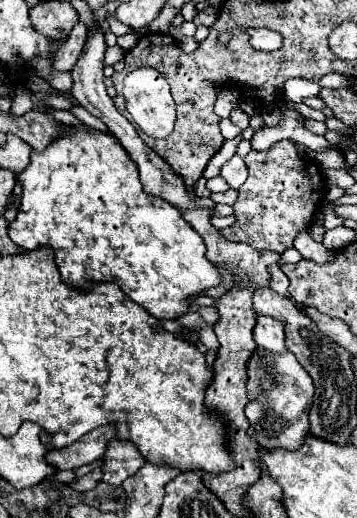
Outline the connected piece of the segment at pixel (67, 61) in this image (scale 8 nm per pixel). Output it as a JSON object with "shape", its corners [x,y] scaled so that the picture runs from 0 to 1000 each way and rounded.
{"shape":[[[221,42],[199,58],[193,73],[154,100],[154,108],[148,108],[148,131],[154,135],[171,135],[171,139],[193,139],[204,131],[204,120],[216,120],[216,112],[221,112],[221,104],[232,97],[238,73],[244,73],[244,50]]]}

